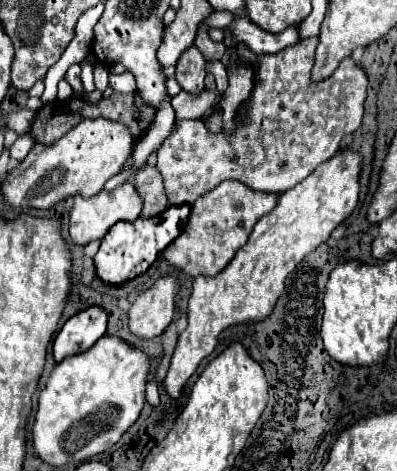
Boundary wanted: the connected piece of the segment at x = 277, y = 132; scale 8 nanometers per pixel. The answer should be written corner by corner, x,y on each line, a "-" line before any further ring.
310,37
300,41
298,45
292,45
290,49
284,49
282,53
258,57
258,85
254,85
252,97
248,99
248,119
244,125
236,125
234,135
210,135
202,119
176,121
178,129
158,149
156,163
158,171
164,177
166,197
170,205
192,205
198,197
226,179
236,179
256,191
284,193
304,181
320,163
328,161
338,151
342,137
354,133
360,127
368,85
366,73
352,59
344,59
328,79
320,83
310,81
316,45
318,39

